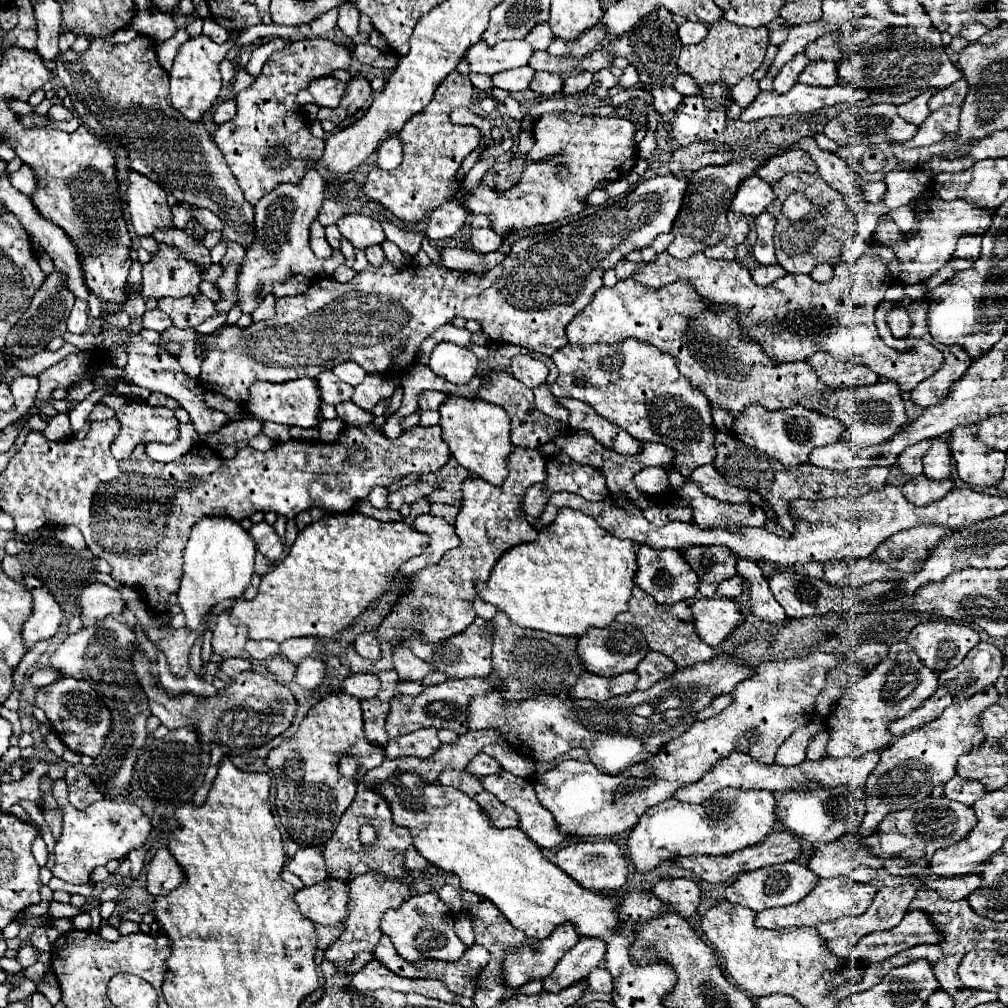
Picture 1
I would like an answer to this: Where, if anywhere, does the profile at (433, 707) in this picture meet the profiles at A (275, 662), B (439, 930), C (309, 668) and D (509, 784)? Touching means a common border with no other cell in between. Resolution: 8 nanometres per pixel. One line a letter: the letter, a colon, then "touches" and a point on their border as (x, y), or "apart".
A: apart
B: apart
C: apart
D: apart

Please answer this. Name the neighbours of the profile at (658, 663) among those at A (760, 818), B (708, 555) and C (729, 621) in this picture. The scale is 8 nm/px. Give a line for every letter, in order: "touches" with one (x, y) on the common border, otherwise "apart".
A: apart
B: apart
C: apart

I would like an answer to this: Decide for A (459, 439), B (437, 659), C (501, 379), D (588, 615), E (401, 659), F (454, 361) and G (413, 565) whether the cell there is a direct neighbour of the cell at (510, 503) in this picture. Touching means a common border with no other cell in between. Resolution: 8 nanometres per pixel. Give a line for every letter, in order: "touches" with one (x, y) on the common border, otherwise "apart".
A: touches (506, 475)
B: touches (439, 640)
C: touches (525, 446)
D: touches (498, 559)
E: touches (401, 640)
F: apart
G: touches (446, 553)

